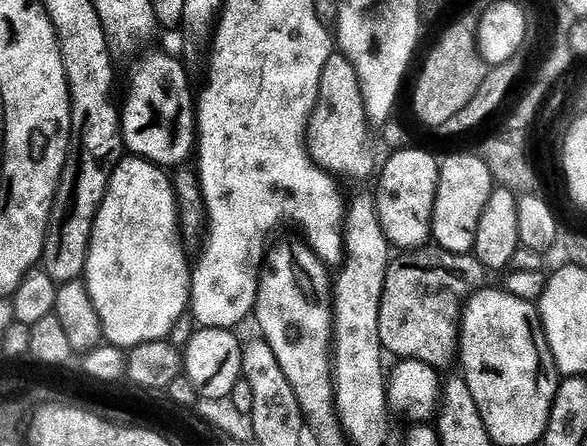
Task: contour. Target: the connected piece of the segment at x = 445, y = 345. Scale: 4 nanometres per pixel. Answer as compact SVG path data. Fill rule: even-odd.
M393 262L386 273L383 289L383 308L379 311L379 331L383 350L396 355L398 359L422 361L437 371L443 371L457 360L459 354L460 324L462 321L462 303L459 297L465 297L471 290L471 284L442 267L424 269L416 265L404 265Z

